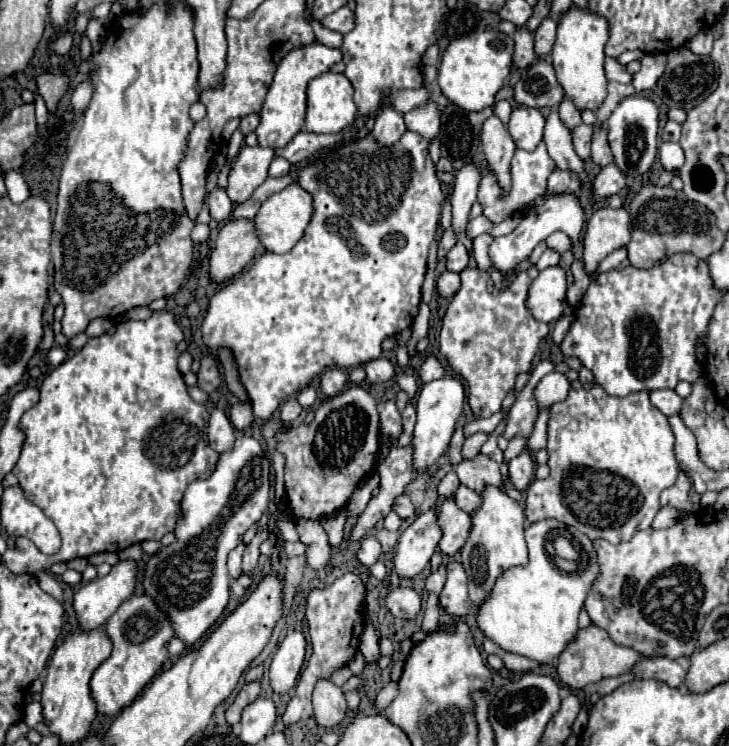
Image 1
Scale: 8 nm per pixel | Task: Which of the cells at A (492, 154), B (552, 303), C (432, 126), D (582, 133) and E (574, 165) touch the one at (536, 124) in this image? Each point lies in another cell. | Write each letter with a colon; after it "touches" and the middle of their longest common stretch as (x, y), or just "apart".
A: touches (511, 138)
B: apart
C: apart
D: apart
E: touches (544, 126)

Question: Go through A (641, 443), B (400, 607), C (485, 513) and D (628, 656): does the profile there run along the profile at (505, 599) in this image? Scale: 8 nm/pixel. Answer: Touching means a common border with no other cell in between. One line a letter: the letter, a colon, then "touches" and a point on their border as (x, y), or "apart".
A: touches (564, 526)
B: apart
C: touches (509, 568)
D: touches (568, 645)

